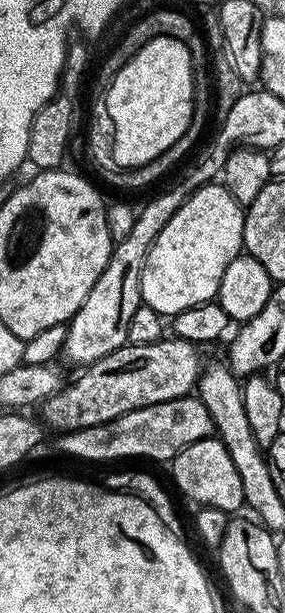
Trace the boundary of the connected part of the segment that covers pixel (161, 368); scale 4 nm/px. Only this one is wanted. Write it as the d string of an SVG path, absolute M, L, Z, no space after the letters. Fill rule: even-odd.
M162 338L147 346L126 342L119 350L88 365L74 384L73 381L68 383L45 401L40 419L50 429L58 428L56 431L62 434L111 422L141 407L188 396L196 389L203 371L203 361L197 352L200 352L198 345L176 338Z

